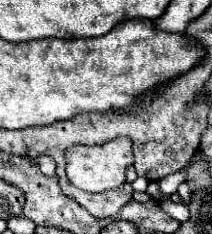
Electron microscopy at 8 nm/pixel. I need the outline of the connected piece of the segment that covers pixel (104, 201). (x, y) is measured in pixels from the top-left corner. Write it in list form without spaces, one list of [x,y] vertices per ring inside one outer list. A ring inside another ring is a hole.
[[[124,183],[122,187],[104,193],[86,193],[86,191],[78,191],[74,187],[74,199],[84,205],[92,215],[96,217],[110,217],[116,215],[124,203],[128,203],[128,199],[132,199],[132,187],[128,183]]]

